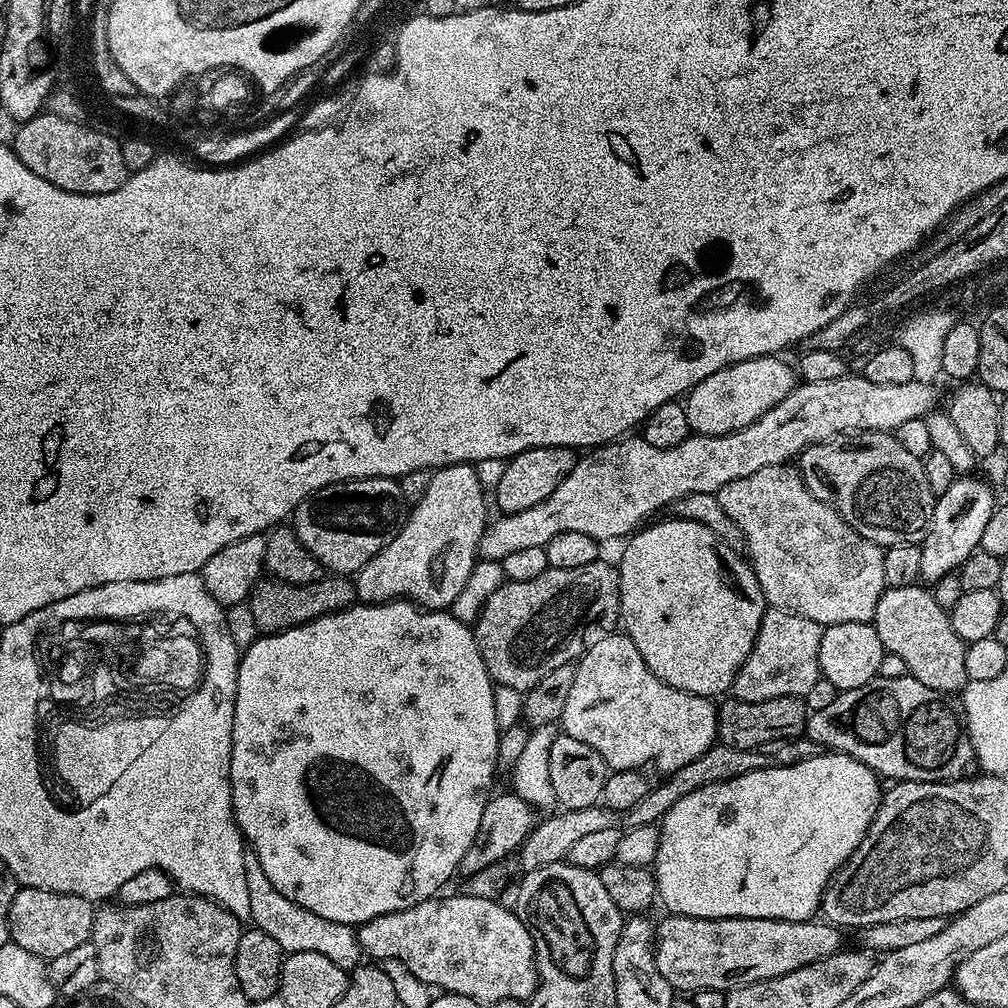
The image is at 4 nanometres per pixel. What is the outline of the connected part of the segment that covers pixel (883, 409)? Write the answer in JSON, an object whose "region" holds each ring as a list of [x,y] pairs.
{"region":[[[849,374],[842,378],[834,378],[830,382],[800,382],[792,389],[782,402],[778,402],[762,418],[750,422],[742,430],[734,430],[730,434],[721,436],[701,436],[689,434],[678,446],[650,446],[642,438],[621,438],[610,444],[602,444],[593,448],[587,454],[577,459],[574,470],[566,474],[562,486],[550,494],[538,506],[530,506],[530,510],[500,514],[485,528],[479,555],[485,561],[499,562],[517,550],[529,546],[547,546],[550,538],[558,534],[571,534],[578,530],[578,534],[590,534],[590,538],[601,542],[627,538],[637,531],[659,508],[675,505],[677,500],[686,498],[690,494],[719,493],[722,486],[734,482],[738,478],[747,478],[754,474],[754,470],[762,470],[762,466],[778,466],[795,461],[809,448],[811,444],[821,444],[823,440],[831,440],[837,434],[855,434],[857,432],[890,432],[895,433],[902,422],[910,422],[910,418],[923,420],[929,412],[937,407],[936,392],[927,380],[911,380],[901,384],[879,384],[870,382],[863,374]]]}

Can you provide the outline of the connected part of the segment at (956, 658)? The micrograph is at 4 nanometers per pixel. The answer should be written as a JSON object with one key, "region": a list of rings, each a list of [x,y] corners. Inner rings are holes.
{"region":[[[919,583],[897,588],[885,587],[882,598],[878,598],[878,610],[870,621],[882,638],[885,652],[898,654],[913,676],[922,686],[949,694],[963,693],[969,679],[966,674],[966,645],[958,634],[954,634],[951,615],[938,606],[933,593]]]}

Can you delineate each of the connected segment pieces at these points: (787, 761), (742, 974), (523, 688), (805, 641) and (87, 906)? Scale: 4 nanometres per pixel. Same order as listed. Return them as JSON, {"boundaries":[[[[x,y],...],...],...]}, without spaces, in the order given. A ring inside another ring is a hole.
{"boundaries":[[[[805,735],[790,739],[772,739],[770,742],[759,744],[756,748],[727,747],[725,744],[716,743],[708,748],[706,754],[700,755],[694,762],[687,763],[678,771],[665,777],[664,782],[657,787],[651,787],[642,802],[638,803],[626,814],[627,825],[656,824],[663,819],[670,806],[674,806],[679,798],[690,794],[692,790],[701,788],[702,785],[716,784],[719,781],[728,781],[730,778],[740,777],[742,774],[752,773],[758,769],[785,768],[797,765],[798,762],[808,761],[810,758],[823,755],[824,749],[820,743],[814,742]]],[[[665,915],[665,920],[658,924],[656,933],[656,965],[670,982],[670,986],[680,994],[691,994],[698,990],[718,990],[726,993],[743,984],[762,982],[778,978],[790,970],[810,966],[830,954],[841,951],[841,929],[835,924],[811,920],[767,920],[766,918],[694,918],[693,916]]],[[[603,559],[590,562],[590,566],[577,566],[575,570],[558,570],[548,567],[530,582],[507,581],[486,598],[479,616],[474,621],[478,654],[486,662],[490,678],[501,689],[513,688],[517,694],[530,691],[550,670],[579,661],[594,642],[613,635],[621,623],[620,574],[615,567],[604,564]]],[[[769,607],[762,618],[758,638],[734,678],[731,695],[746,702],[766,702],[770,698],[783,696],[803,698],[810,686],[822,678],[818,662],[821,631],[821,625],[810,618],[799,616],[797,612],[783,612],[780,608]]],[[[21,887],[10,906],[8,934],[11,943],[22,946],[22,950],[30,950],[30,954],[34,954],[39,960],[49,962],[91,941],[95,917],[93,901],[86,898]]]]}

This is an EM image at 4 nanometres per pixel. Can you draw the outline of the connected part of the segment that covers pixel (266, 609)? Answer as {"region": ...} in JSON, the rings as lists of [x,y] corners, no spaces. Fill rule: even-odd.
{"region":[[[326,574],[318,582],[309,584],[287,584],[281,580],[264,578],[252,589],[250,603],[257,633],[281,632],[299,624],[309,624],[319,616],[352,607],[357,603],[356,585],[344,574]]]}

